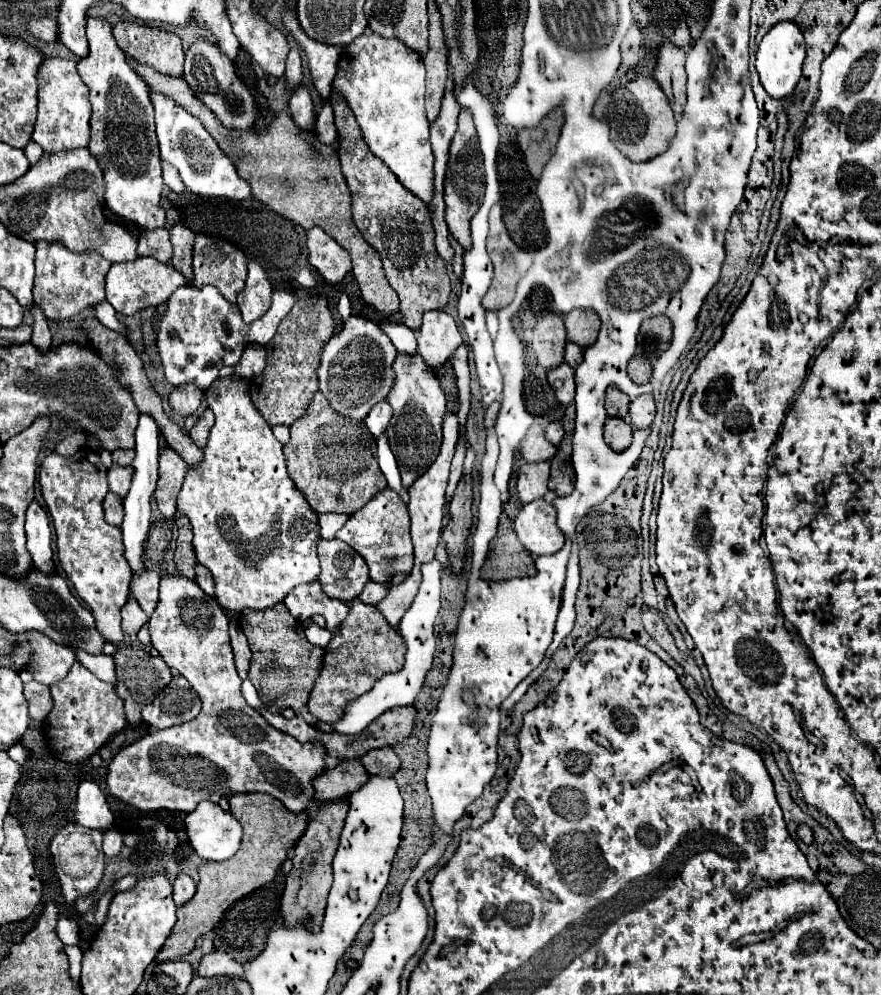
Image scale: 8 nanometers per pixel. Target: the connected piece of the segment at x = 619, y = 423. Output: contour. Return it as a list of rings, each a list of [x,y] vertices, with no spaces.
[[[609,417],[605,421],[605,443],[613,449],[613,451],[625,451],[631,445],[631,435],[633,435],[633,427],[623,421],[623,419],[615,419]]]

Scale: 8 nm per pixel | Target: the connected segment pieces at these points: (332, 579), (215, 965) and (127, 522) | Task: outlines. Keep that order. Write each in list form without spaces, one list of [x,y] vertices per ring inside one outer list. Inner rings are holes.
[[[321,539],[317,555],[321,561],[319,583],[327,595],[351,601],[363,591],[369,581],[369,567],[355,549],[337,539]]]
[[[211,951],[201,957],[197,975],[201,977],[215,977],[215,975],[243,975],[243,965],[231,959],[225,951]]]
[[[139,415],[139,425],[135,431],[135,461],[133,461],[133,485],[129,489],[129,495],[123,501],[125,507],[125,519],[121,523],[121,531],[123,531],[123,545],[125,545],[125,559],[133,571],[133,577],[139,577],[141,573],[147,571],[145,561],[143,561],[143,553],[145,553],[145,537],[147,537],[147,529],[149,529],[149,517],[151,517],[151,493],[155,491],[155,483],[157,483],[157,461],[159,461],[159,427],[157,423],[149,417],[149,415]]]

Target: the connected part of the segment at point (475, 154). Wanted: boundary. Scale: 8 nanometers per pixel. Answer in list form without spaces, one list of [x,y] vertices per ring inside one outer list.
[[[461,109],[459,121],[457,121],[457,133],[449,147],[449,163],[447,163],[447,175],[445,175],[445,221],[449,225],[451,235],[461,243],[463,249],[471,245],[471,231],[469,221],[479,209],[479,203],[483,201],[483,157],[479,149],[479,139],[473,123],[473,115],[469,109]]]

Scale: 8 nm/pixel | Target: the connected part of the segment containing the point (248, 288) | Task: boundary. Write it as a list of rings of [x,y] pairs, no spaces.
[[[249,263],[249,275],[245,287],[237,295],[237,305],[241,309],[243,321],[253,323],[263,317],[271,307],[271,283],[267,281],[265,271],[257,263]]]

